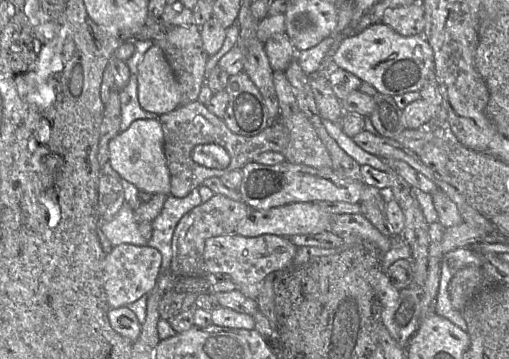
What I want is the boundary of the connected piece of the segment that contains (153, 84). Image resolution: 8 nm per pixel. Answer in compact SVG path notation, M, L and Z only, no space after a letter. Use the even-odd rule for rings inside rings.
M157 43L147 50L138 66L138 100L145 111L158 115L180 106L179 83Z

